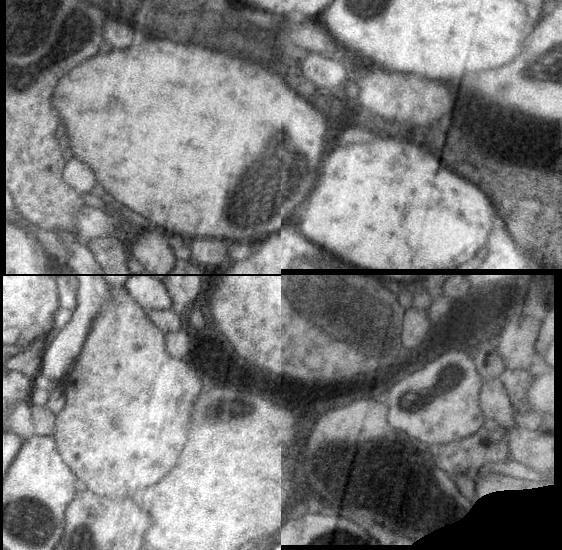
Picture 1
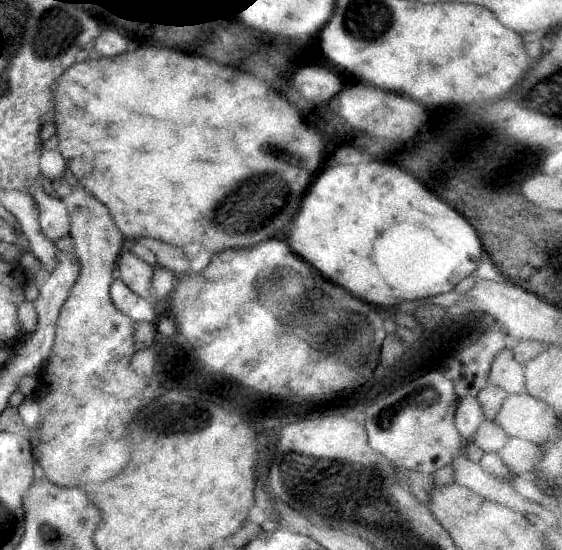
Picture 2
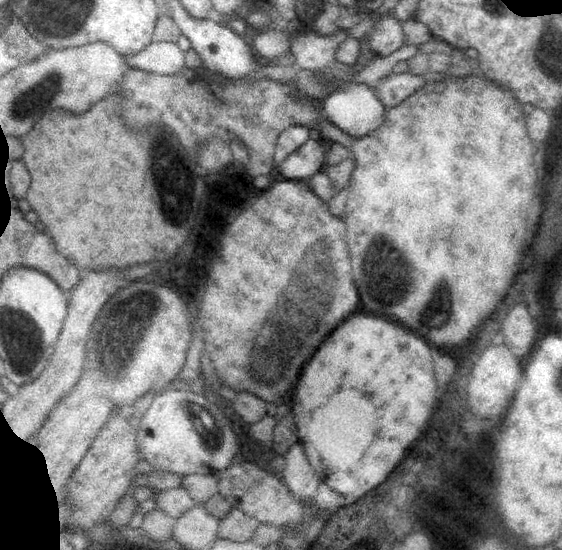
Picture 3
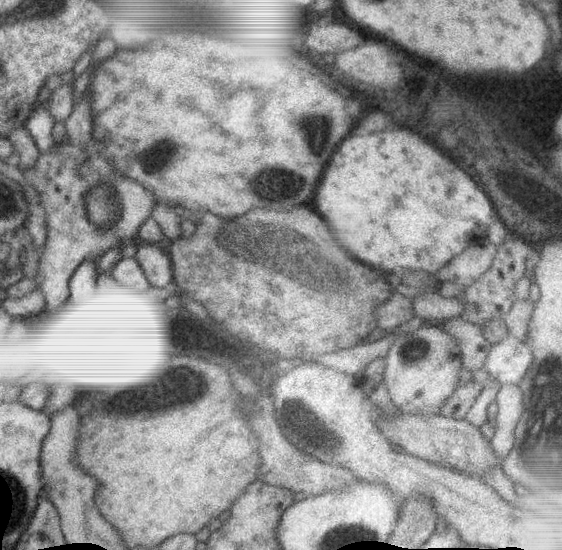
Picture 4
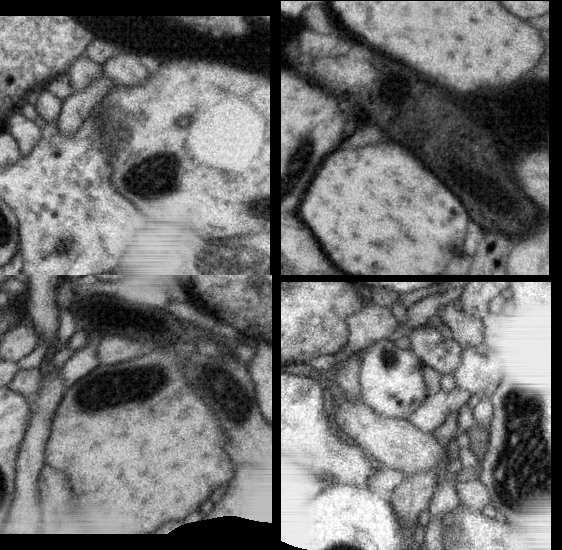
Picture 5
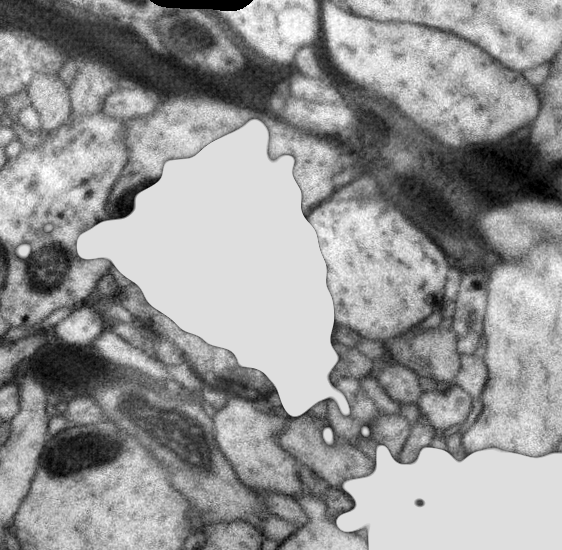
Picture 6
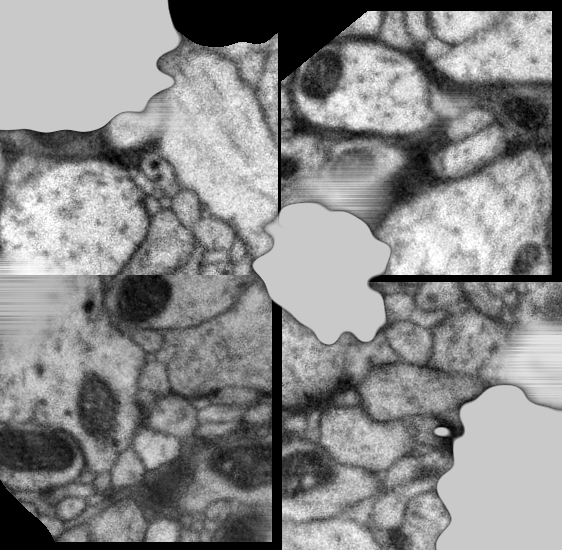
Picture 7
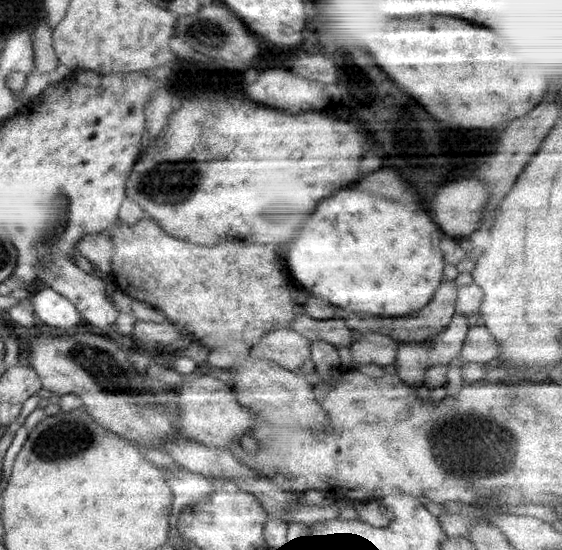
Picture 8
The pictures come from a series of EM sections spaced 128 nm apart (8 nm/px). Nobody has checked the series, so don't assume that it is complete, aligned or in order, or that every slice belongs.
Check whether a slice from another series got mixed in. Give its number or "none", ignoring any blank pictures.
none

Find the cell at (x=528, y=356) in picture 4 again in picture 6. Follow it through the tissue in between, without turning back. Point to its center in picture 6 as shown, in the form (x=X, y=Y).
(x=449, y=409)

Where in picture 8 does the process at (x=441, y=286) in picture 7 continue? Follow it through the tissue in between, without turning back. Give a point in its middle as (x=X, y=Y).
(x=371, y=348)

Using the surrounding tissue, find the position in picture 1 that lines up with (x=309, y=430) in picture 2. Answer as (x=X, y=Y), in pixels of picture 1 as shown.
(x=328, y=411)

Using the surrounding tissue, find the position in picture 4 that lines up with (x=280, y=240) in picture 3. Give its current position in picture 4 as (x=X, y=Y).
(x=240, y=283)

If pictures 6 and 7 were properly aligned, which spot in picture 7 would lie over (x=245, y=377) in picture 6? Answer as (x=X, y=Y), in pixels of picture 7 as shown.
(x=334, y=383)

